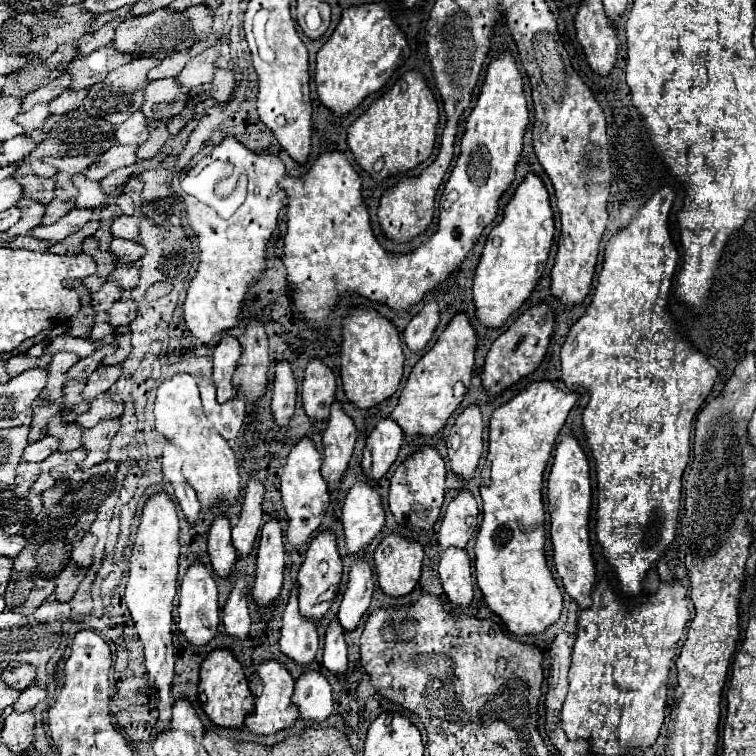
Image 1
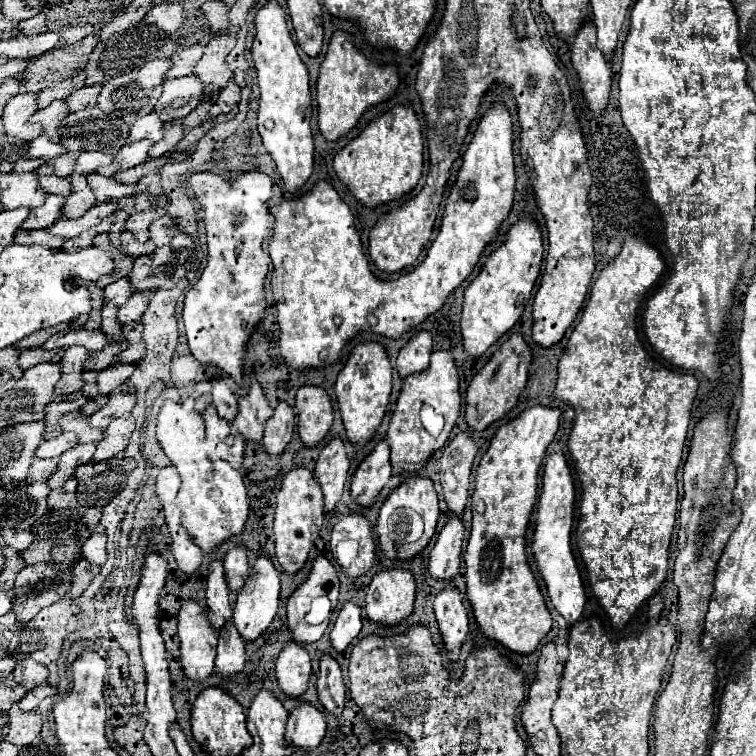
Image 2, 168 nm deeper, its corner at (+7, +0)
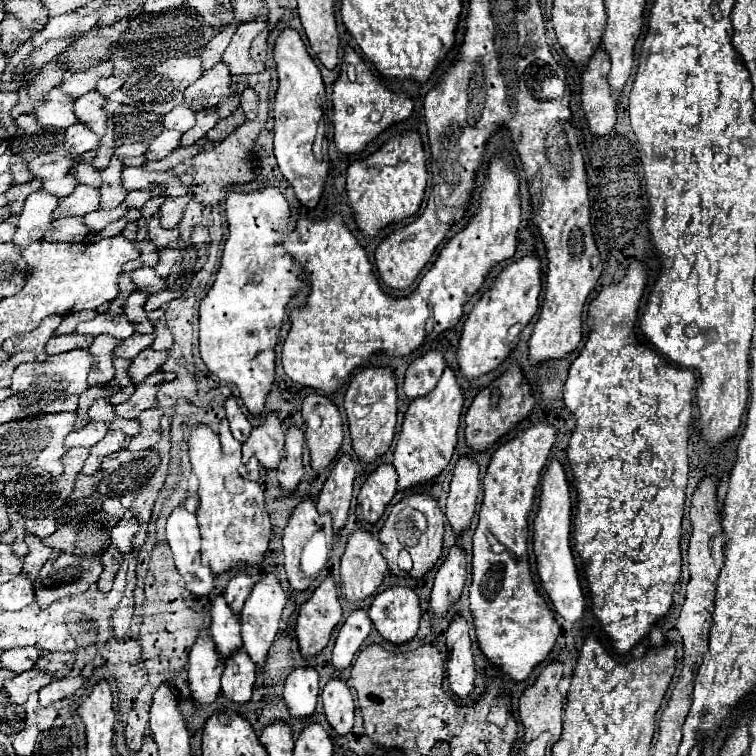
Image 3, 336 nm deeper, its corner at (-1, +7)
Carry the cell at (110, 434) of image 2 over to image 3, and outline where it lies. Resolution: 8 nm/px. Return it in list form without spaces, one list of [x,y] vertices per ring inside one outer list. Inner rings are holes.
[[[148,409],[142,411],[138,421],[142,425],[142,433],[132,437],[126,445],[126,449],[130,451],[140,451],[140,449],[150,449],[160,441],[160,417],[162,417],[162,409]]]

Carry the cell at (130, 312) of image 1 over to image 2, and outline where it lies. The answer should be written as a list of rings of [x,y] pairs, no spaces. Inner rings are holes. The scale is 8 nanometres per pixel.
[[[152,290],[134,292],[134,294],[128,298],[128,302],[118,308],[118,322],[120,322],[120,324],[128,324],[128,322],[140,320],[140,316],[142,316],[144,310],[146,310],[146,304],[148,304],[148,298],[150,298],[150,296],[152,296]]]

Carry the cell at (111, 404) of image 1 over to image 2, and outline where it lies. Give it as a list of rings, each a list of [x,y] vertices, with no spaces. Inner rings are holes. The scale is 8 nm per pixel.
[[[122,384],[118,388],[114,388],[110,394],[108,394],[108,402],[98,410],[94,412],[90,418],[88,418],[88,424],[92,428],[104,428],[108,426],[108,422],[112,422],[114,418],[118,416],[128,416],[132,406],[134,406],[136,398],[134,398],[134,386],[132,384]]]

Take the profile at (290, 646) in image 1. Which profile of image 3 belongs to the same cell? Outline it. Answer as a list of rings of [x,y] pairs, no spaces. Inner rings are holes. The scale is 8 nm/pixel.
[[[310,667],[294,669],[284,685],[284,703],[294,719],[312,717],[318,697],[318,673]]]

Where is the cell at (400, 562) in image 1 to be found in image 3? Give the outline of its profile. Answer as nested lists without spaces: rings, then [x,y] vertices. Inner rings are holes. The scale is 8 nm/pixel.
[[[390,587],[374,597],[368,611],[374,629],[390,643],[402,645],[416,637],[420,623],[420,601],[410,587]]]

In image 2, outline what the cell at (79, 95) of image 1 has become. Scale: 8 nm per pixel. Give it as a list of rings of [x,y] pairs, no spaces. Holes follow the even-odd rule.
[[[84,86],[84,88],[78,88],[72,96],[66,98],[68,110],[70,112],[76,112],[76,110],[84,110],[84,108],[96,106],[98,92],[100,92],[100,86]]]

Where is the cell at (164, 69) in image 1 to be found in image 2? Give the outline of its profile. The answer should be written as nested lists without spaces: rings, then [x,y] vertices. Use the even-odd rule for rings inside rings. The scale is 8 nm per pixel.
[[[192,44],[188,48],[180,48],[172,56],[172,68],[166,72],[166,78],[180,78],[180,76],[190,76],[196,60],[204,54],[204,46]]]

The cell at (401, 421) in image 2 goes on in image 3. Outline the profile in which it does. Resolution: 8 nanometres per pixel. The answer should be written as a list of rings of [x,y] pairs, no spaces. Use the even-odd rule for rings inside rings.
[[[446,367],[434,391],[410,403],[404,423],[402,423],[400,439],[394,449],[394,463],[392,463],[398,473],[398,491],[406,491],[414,485],[424,485],[446,469],[446,465],[452,459],[456,441],[458,441],[462,405],[464,405],[462,391],[450,367]]]

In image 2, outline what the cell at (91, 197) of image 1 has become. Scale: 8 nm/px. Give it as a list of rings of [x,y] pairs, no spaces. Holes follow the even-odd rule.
[[[88,174],[86,178],[88,178],[88,186],[92,188],[92,192],[96,196],[96,202],[112,202],[116,198],[136,194],[134,186],[120,184],[114,178],[106,178],[106,176],[100,176],[100,174]]]

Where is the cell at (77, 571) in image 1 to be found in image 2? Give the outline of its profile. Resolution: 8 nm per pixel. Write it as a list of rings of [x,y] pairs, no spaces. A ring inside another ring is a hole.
[[[78,560],[78,562],[74,564],[74,568],[72,568],[72,576],[74,576],[74,578],[72,578],[68,596],[70,596],[70,598],[78,598],[78,596],[86,590],[86,586],[90,584],[90,580],[92,580],[98,572],[100,572],[98,566],[92,566],[92,564],[86,562],[86,560]]]

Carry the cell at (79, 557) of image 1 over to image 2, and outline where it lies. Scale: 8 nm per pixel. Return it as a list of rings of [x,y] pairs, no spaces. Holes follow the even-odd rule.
[[[96,526],[96,530],[90,534],[90,538],[82,546],[82,558],[86,558],[90,564],[102,566],[106,562],[106,532],[104,528]]]

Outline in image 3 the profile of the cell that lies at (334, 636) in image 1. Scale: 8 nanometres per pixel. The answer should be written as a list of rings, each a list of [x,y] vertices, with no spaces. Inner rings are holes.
[[[332,679],[322,691],[324,715],[338,735],[348,735],[354,725],[354,701],[344,681]]]

